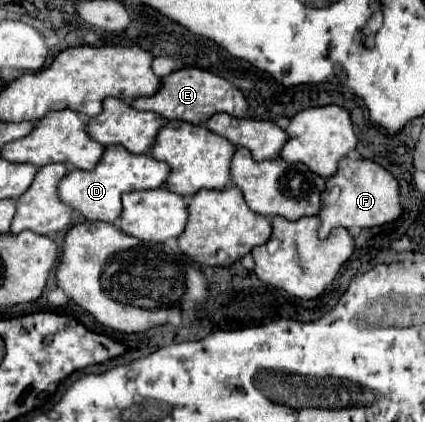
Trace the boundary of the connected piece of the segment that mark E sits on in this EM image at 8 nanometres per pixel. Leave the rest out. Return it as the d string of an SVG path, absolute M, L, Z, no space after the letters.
M184 67L162 77L162 85L152 97L132 99L130 107L138 111L152 111L162 117L168 115L167 120L188 121L188 123L202 123L210 115L220 113L220 111L232 117L246 117L246 111L248 111L248 103L240 89L236 89L230 81L218 75L204 69L196 69L196 67Z

